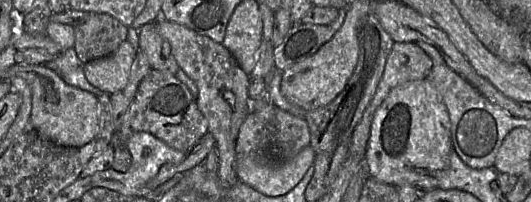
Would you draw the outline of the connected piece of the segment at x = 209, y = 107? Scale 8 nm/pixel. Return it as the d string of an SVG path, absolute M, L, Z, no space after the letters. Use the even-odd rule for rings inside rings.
M160 16L158 30L171 47L171 52L178 66L194 81L198 89L197 107L208 123L210 133L216 145L218 156L218 180L224 186L237 182L235 172L235 139L231 135L231 117L234 110L249 110L248 87L250 77L241 69L231 53L222 43L217 43L207 36L170 22ZM225 92L233 93L234 107L224 98Z

